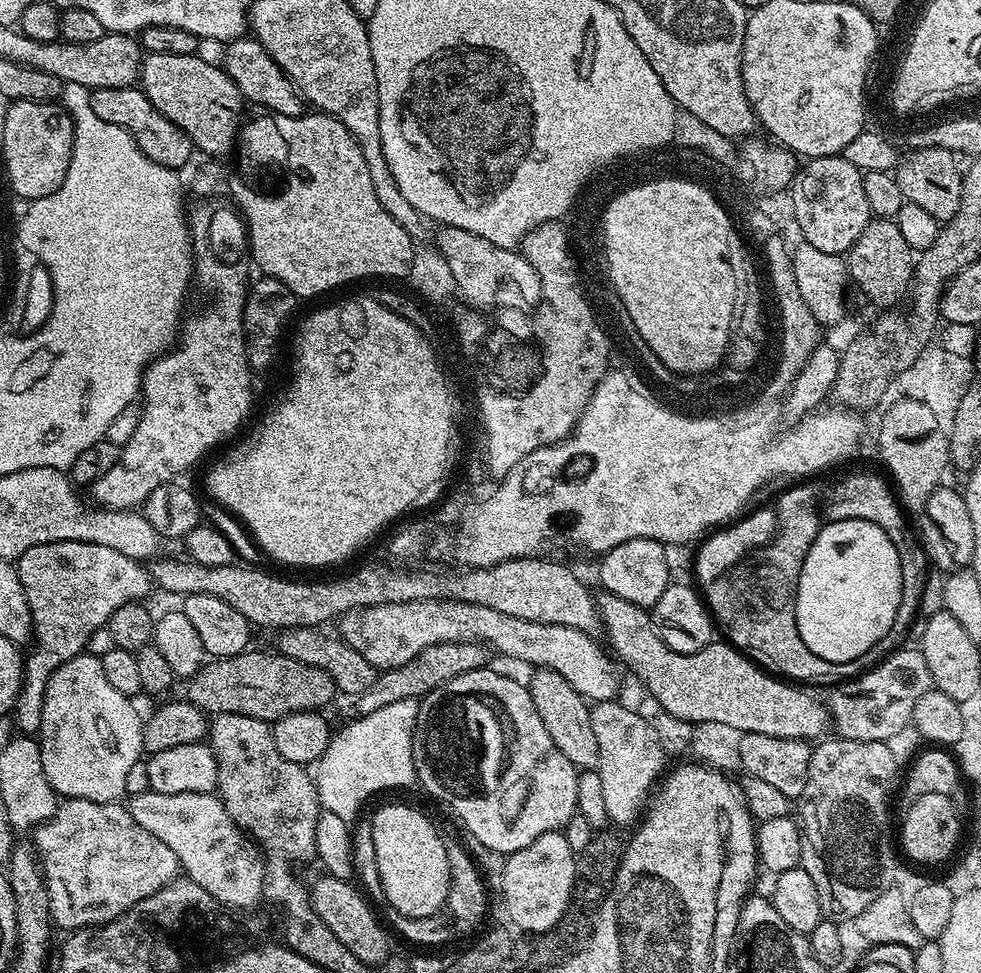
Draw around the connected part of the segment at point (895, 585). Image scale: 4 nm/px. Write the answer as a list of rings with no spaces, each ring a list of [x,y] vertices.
[[[862,520],[831,521],[825,523],[819,534],[814,538],[810,550],[806,554],[806,562],[802,562],[802,574],[798,578],[798,590],[796,591],[796,616],[798,622],[798,633],[802,634],[802,641],[818,658],[826,658],[826,662],[838,662],[845,664],[870,650],[875,644],[883,638],[894,626],[894,618],[898,614],[898,606],[902,598],[902,566],[898,562],[898,550],[894,542],[874,522]]]

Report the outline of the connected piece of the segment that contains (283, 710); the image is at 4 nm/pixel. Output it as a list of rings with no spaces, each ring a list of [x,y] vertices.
[[[275,650],[269,652],[239,652],[233,656],[209,659],[187,681],[186,699],[206,714],[246,714],[275,722],[295,712],[320,712],[337,695],[330,674],[298,662],[289,656],[282,656]]]

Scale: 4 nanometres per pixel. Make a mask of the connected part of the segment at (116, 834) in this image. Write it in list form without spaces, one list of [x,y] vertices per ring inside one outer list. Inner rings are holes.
[[[65,799],[57,807],[56,813],[49,820],[45,820],[43,824],[35,828],[34,836],[36,836],[36,840],[34,839],[34,848],[38,853],[40,868],[44,872],[44,885],[50,898],[51,921],[57,929],[75,930],[78,928],[94,928],[119,921],[121,919],[119,916],[124,916],[127,912],[129,915],[146,898],[150,898],[158,890],[165,888],[171,880],[177,879],[178,873],[181,871],[180,862],[175,857],[174,852],[170,850],[170,847],[166,846],[165,842],[162,842],[161,839],[150,834],[149,831],[138,826],[138,823],[134,822],[134,818],[128,812],[127,807],[120,802],[99,804],[90,800]]]

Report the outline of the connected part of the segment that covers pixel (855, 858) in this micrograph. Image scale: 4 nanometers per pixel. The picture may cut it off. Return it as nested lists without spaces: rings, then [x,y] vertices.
[[[824,738],[813,747],[812,757],[810,758],[810,774],[808,775],[807,799],[812,799],[812,808],[816,811],[816,824],[820,827],[820,836],[824,839],[824,852],[828,855],[828,888],[832,891],[832,900],[848,915],[848,918],[854,918],[858,914],[862,914],[862,910],[866,910],[866,906],[870,906],[870,902],[874,902],[874,898],[878,898],[878,894],[882,894],[887,888],[893,887],[896,876],[896,852],[898,856],[898,848],[894,843],[894,824],[892,828],[892,820],[888,817],[888,799],[892,796],[892,791],[897,791],[898,785],[902,780],[902,764],[896,761],[896,756],[892,753],[893,745],[883,740],[875,740],[874,742],[858,742],[857,740],[846,740],[843,738]]]

